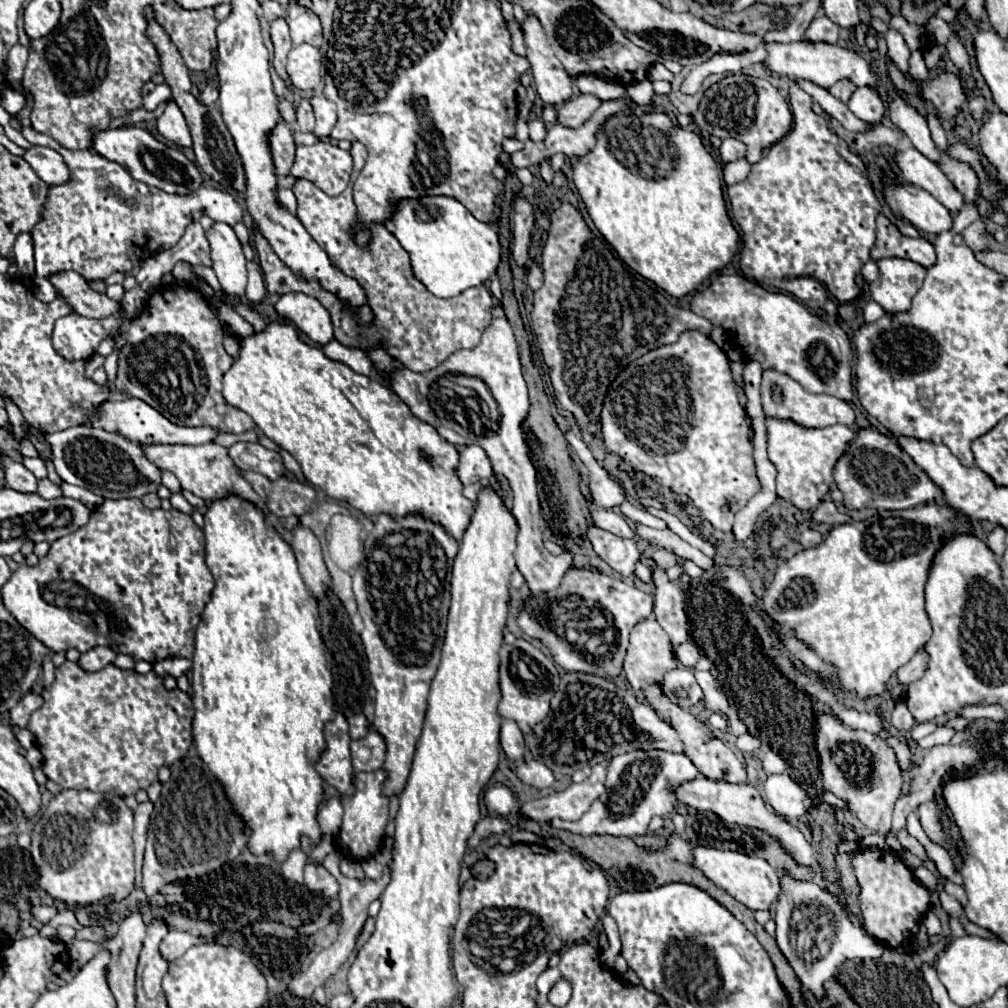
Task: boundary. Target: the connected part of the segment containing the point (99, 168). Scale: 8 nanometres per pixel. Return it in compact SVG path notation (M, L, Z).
M24 128L22 130L24 138L36 146L45 146L56 150L62 154L64 162L68 164L72 172L72 180L64 186L50 186L48 200L44 204L44 220L38 222L32 228L32 240L34 240L34 261L35 277L33 279L35 296L44 303L55 300L56 293L54 287L46 276L62 270L74 270L82 274L86 280L106 280L112 272L124 272L130 274L136 270L144 260L148 260L152 254L160 250L172 248L184 234L186 226L190 220L200 218L204 212L216 220L216 222L226 222L234 226L236 222L242 220L242 206L236 202L230 190L224 188L200 188L192 196L178 196L178 194L166 194L158 188L152 188L144 182L134 180L128 170L124 170L120 164L110 162L106 158L94 156L88 150L68 150L57 143L48 134L36 132L34 128Z

